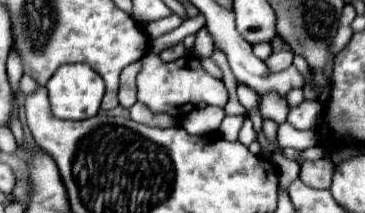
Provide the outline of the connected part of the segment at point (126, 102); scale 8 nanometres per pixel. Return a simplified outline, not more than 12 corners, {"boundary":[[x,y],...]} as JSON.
{"boundary":[[141,60],[121,72],[119,104],[131,108],[137,102],[135,76]]}

